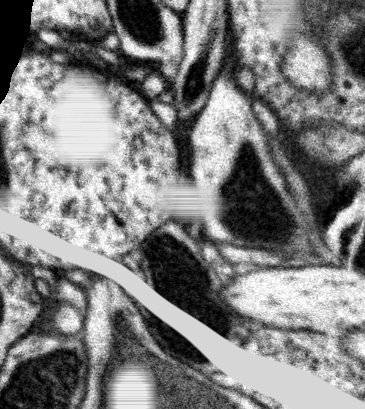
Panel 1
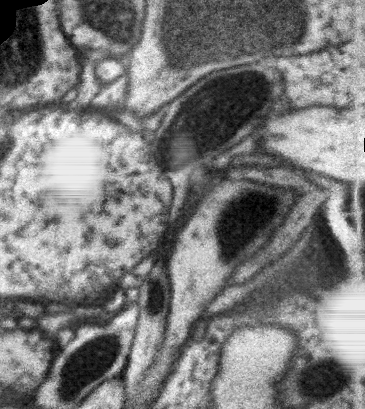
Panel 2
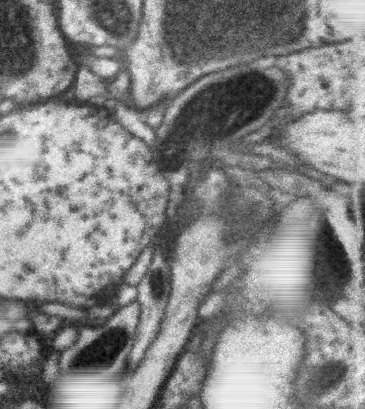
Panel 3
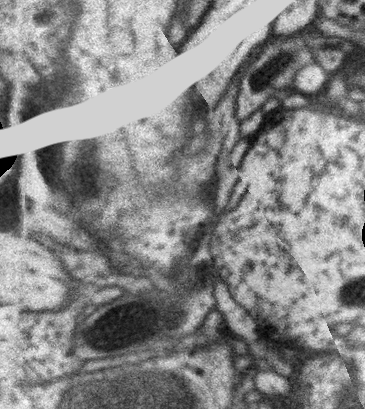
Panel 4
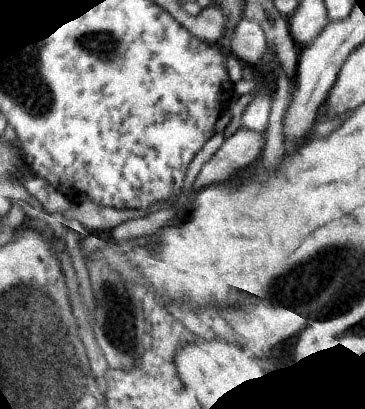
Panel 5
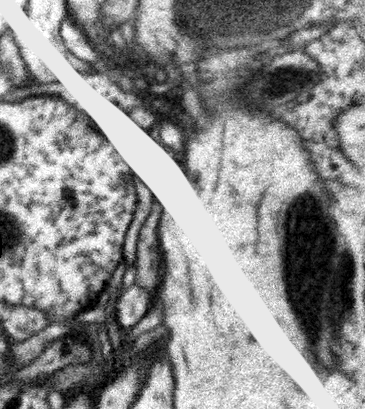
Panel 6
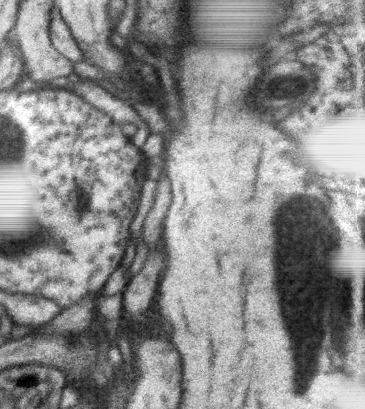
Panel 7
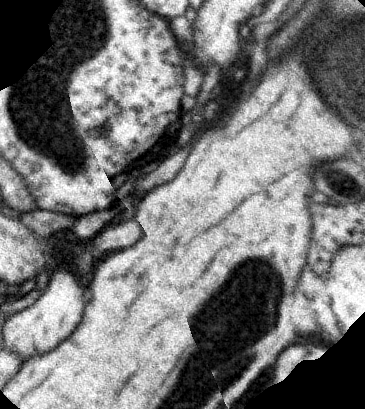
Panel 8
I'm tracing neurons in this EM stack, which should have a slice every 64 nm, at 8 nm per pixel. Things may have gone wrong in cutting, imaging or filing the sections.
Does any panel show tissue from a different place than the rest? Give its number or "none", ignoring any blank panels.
none

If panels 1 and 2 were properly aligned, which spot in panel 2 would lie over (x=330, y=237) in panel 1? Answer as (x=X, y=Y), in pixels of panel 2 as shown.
(x=331, y=207)

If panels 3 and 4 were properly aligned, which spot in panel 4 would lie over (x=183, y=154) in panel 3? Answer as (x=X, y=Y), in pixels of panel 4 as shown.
(x=188, y=276)

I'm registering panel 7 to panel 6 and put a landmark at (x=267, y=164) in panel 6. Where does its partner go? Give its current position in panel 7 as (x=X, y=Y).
(x=255, y=174)

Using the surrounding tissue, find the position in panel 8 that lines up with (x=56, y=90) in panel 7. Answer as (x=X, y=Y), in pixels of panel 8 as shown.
(x=162, y=25)

